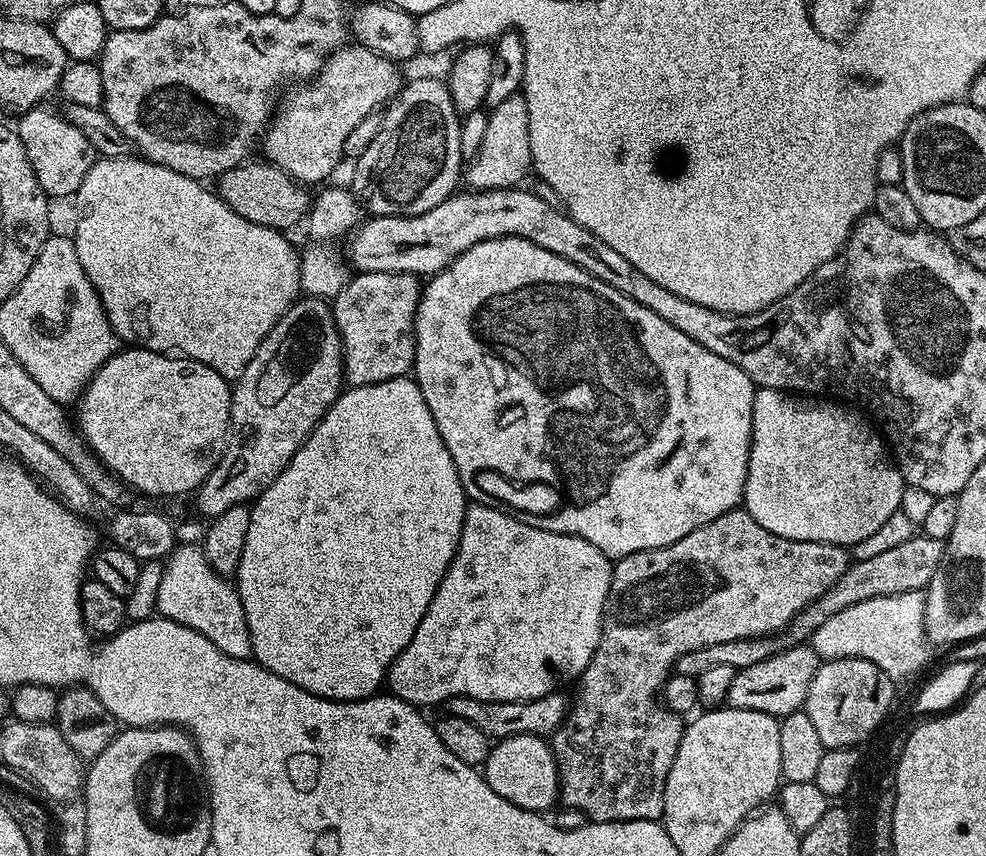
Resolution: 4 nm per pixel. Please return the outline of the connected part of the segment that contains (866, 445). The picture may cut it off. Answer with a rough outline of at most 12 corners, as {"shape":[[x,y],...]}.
{"shape":[[757,387],[742,504],[851,546],[901,511],[855,407]]}

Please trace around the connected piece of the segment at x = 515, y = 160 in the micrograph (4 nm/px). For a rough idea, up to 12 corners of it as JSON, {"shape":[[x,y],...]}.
{"shape":[[516,93],[489,111],[462,176],[485,192],[531,173],[529,111]]}

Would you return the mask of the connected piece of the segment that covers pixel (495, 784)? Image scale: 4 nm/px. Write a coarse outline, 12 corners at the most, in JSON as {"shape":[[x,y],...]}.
{"shape":[[496,740],[484,780],[506,802],[547,813],[561,795],[551,743]]}

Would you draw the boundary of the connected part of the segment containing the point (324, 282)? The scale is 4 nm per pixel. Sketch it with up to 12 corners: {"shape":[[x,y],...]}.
{"shape":[[325,187],[306,217],[300,291],[334,298],[350,279],[326,245],[361,223],[347,187]]}

